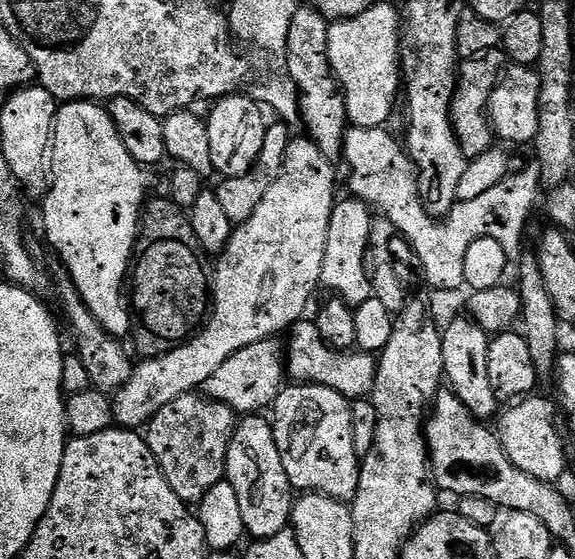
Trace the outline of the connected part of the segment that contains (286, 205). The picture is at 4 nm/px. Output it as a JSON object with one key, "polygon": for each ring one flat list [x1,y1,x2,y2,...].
{"polygon":[[308,136,290,140,283,167,275,183,271,183,267,195,263,195,259,202,259,207,255,207,255,215,234,228,227,247,219,255,218,261,221,262,217,265,217,274,214,277,212,274,211,277,211,312,203,328,188,339,174,344,170,348,173,350,162,357,149,357,141,362,138,360,125,386,117,390,112,398,113,420,120,428,137,431,148,426,150,419,160,409,167,407,167,403,179,399,179,395,198,392,207,383,207,379,215,375,215,370,223,367,223,363,235,355,235,351,243,351,243,347,251,347,251,343,276,338,306,316,305,308,308,307,313,292,321,285,327,231,334,204,339,197,337,173,333,170,333,165,334,162,323,155,323,151,319,151,317,144,309,140]]}

